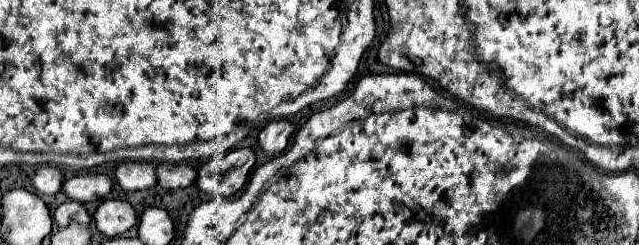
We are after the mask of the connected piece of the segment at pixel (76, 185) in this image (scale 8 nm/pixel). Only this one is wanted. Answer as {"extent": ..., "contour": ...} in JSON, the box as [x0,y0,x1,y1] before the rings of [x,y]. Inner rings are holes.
{"extent":[63,173,113,201],"contour":[[[87,173],[87,175],[75,175],[63,183],[63,191],[73,201],[99,201],[105,199],[113,189],[113,179],[109,175],[99,173]]]}

